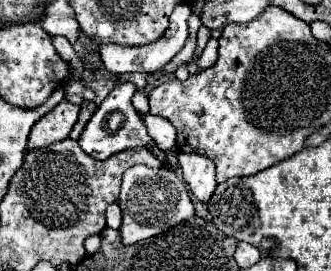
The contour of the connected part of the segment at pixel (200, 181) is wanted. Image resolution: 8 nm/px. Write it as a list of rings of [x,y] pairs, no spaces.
[[[181,153],[177,159],[183,171],[183,179],[189,185],[191,193],[201,203],[207,203],[217,187],[213,163],[203,155],[191,155],[191,153]]]

